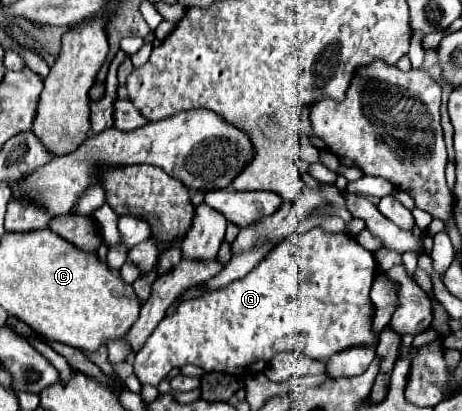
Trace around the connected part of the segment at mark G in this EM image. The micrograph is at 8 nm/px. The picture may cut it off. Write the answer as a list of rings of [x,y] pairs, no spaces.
[[[312,228],[308,234],[292,234],[292,238],[274,246],[244,278],[234,280],[216,292],[183,302],[174,314],[164,316],[152,336],[148,336],[144,346],[136,352],[134,372],[140,382],[154,386],[172,368],[184,364],[200,366],[206,372],[224,372],[246,378],[262,372],[280,352],[298,350],[308,358],[322,360],[354,344],[372,344],[372,306],[368,292],[376,276],[376,266],[374,254],[362,248],[354,236],[342,232],[332,234],[322,228]]]

